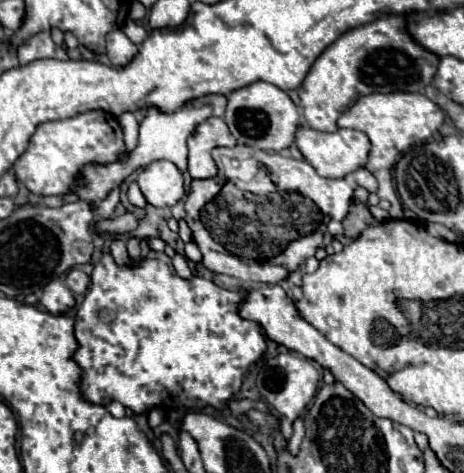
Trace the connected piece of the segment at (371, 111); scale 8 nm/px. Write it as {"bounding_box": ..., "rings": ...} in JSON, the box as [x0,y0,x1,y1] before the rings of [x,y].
{"bounding_box":[337,93,445,219],"rings":[[[373,93],[373,95],[363,95],[357,99],[357,103],[347,109],[337,125],[339,127],[349,127],[349,129],[357,129],[367,133],[367,137],[371,139],[371,153],[369,153],[369,161],[365,165],[365,169],[369,169],[375,179],[379,181],[379,189],[377,195],[381,199],[391,201],[391,209],[389,215],[391,219],[401,219],[403,211],[401,211],[401,201],[397,197],[397,191],[391,183],[391,169],[397,163],[397,157],[409,149],[411,145],[429,139],[445,121],[445,111],[441,107],[437,107],[431,99],[427,99],[423,93]]]}

